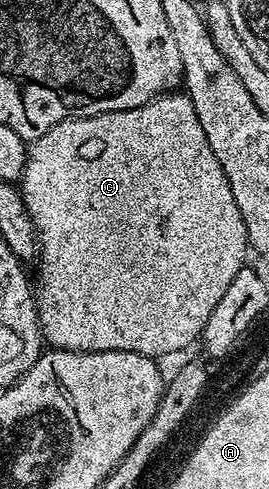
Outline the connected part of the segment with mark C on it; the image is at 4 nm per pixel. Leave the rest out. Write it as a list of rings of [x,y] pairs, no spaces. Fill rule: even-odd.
[[[180,91],[157,96],[143,106],[135,106],[135,110],[100,112],[98,116],[75,116],[59,122],[47,130],[43,138],[28,145],[19,189],[39,245],[41,269],[37,272],[37,280],[35,276],[37,321],[41,324],[44,343],[50,349],[62,348],[68,352],[134,352],[154,358],[181,352],[198,343],[207,326],[207,318],[211,318],[211,310],[215,310],[219,298],[223,298],[227,286],[231,286],[231,278],[235,278],[235,274],[246,267],[245,252],[250,251],[250,246],[243,214],[239,206],[235,206],[227,174],[223,174],[223,166],[219,166],[219,158],[215,158],[215,150],[211,150],[211,142],[207,142],[207,134],[203,134],[199,114],[195,114],[191,98]]]

